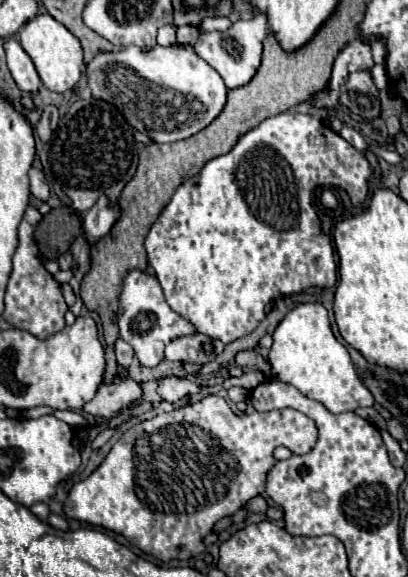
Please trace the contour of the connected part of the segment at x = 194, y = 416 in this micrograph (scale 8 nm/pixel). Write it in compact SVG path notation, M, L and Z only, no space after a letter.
M208 395L194 405L160 413L130 427L112 445L102 465L70 489L68 499L64 501L64 513L70 519L86 521L124 535L132 545L160 561L190 559L204 551L202 539L212 531L218 519L236 513L248 499L264 491L264 479L272 463L276 463L272 455L276 447L284 445L292 449L292 453L302 455L308 453L314 443L316 425L296 409L236 415L222 397Z

